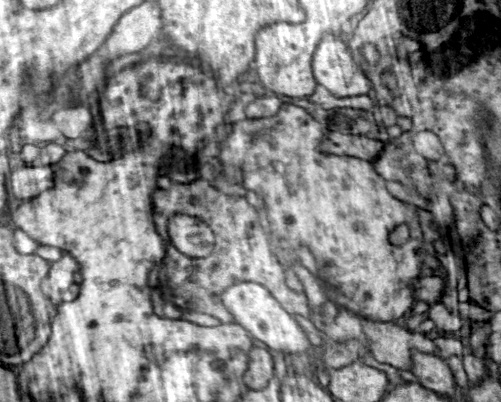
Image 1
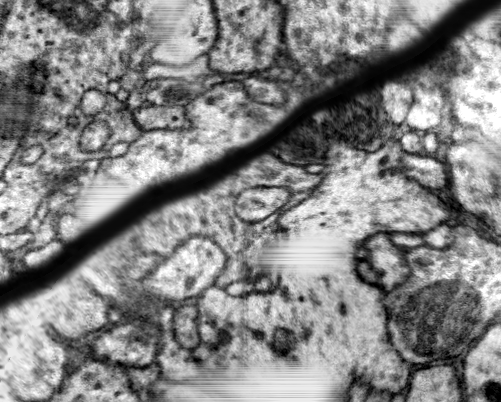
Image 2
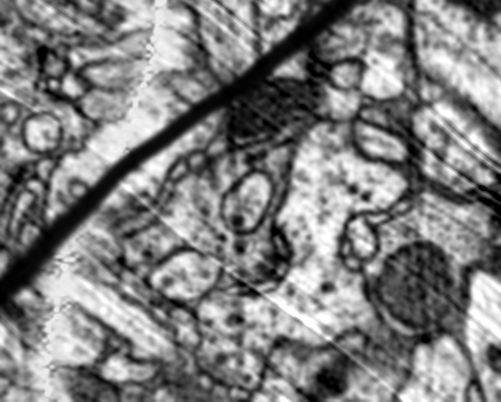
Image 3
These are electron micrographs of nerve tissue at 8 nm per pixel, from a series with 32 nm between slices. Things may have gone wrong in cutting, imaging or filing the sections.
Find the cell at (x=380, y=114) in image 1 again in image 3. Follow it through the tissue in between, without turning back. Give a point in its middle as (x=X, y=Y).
(x=52, y=65)

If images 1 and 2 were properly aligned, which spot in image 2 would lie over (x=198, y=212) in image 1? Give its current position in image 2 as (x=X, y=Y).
(x=261, y=181)

